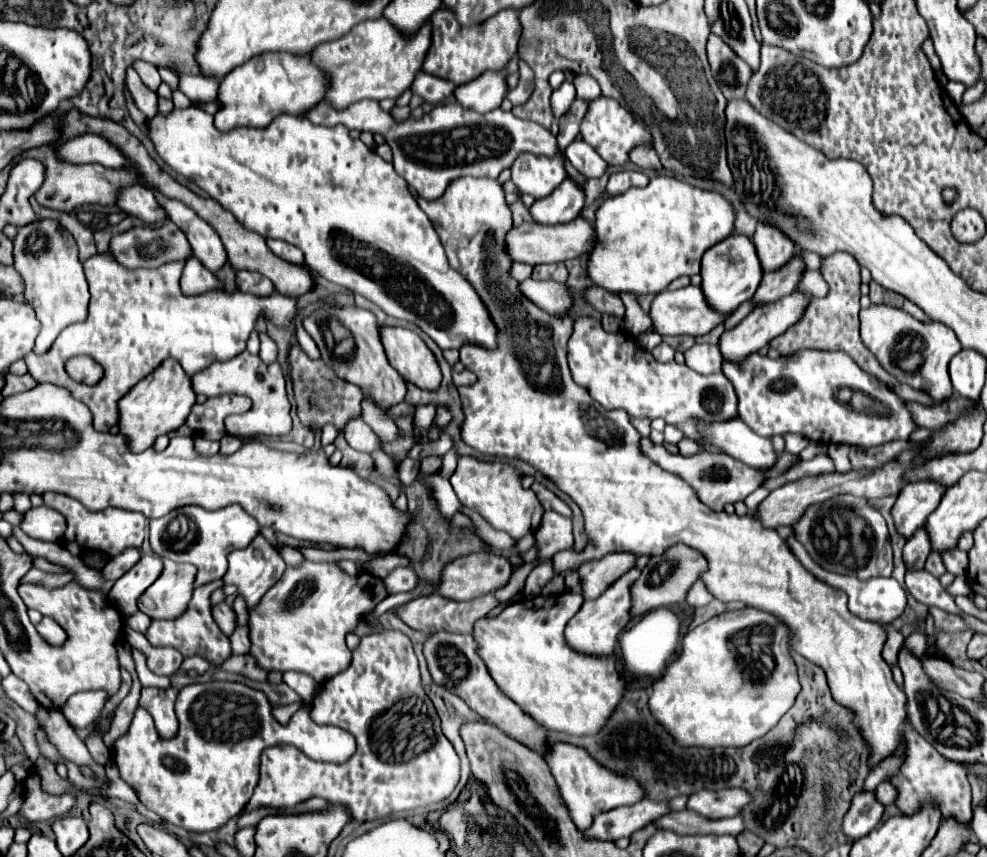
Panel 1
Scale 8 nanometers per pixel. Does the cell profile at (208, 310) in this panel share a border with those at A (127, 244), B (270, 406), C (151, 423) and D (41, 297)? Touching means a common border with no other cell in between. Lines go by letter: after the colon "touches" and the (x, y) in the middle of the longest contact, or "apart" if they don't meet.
A: touches (142, 267)
B: touches (218, 360)
C: touches (146, 376)
D: touches (77, 321)

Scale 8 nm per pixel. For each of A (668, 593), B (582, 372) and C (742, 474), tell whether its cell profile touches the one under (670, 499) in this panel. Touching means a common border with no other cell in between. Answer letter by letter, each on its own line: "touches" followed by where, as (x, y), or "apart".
A: touches (688, 547)
B: touches (584, 386)
C: touches (679, 476)

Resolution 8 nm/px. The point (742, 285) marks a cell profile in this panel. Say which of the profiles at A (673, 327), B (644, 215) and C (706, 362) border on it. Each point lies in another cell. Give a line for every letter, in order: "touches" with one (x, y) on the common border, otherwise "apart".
A: touches (710, 305)
B: touches (711, 247)
C: apart

